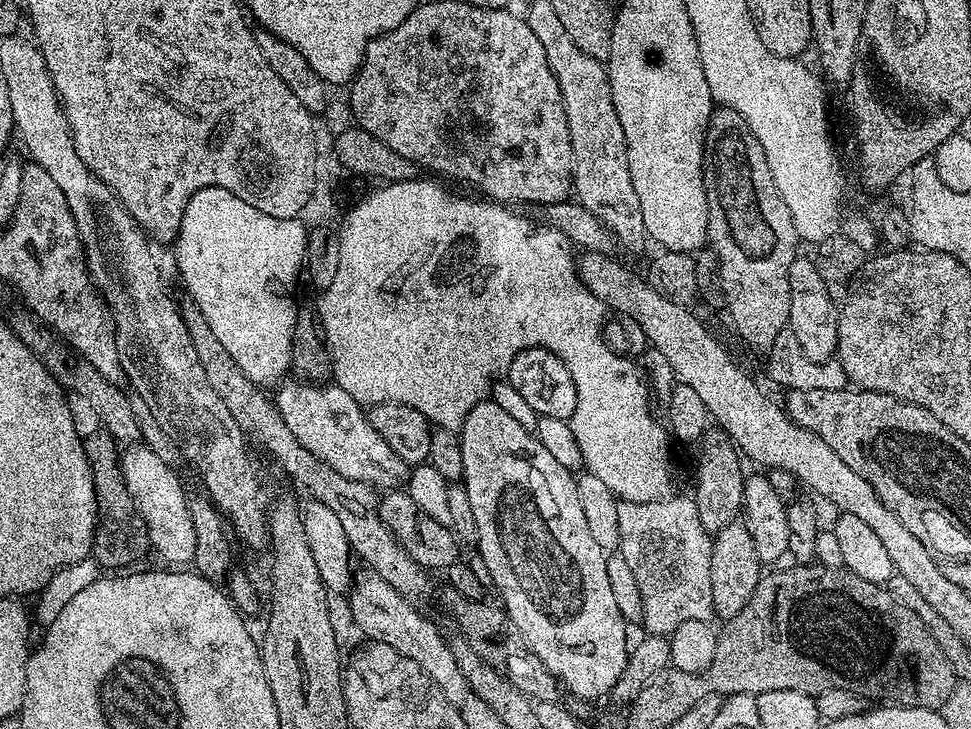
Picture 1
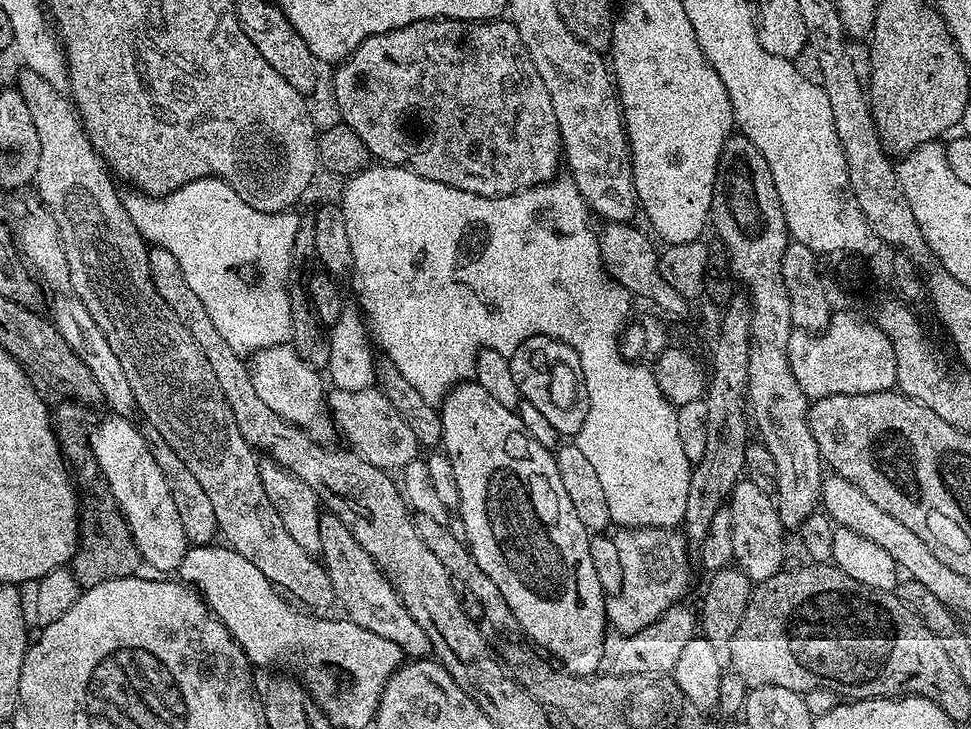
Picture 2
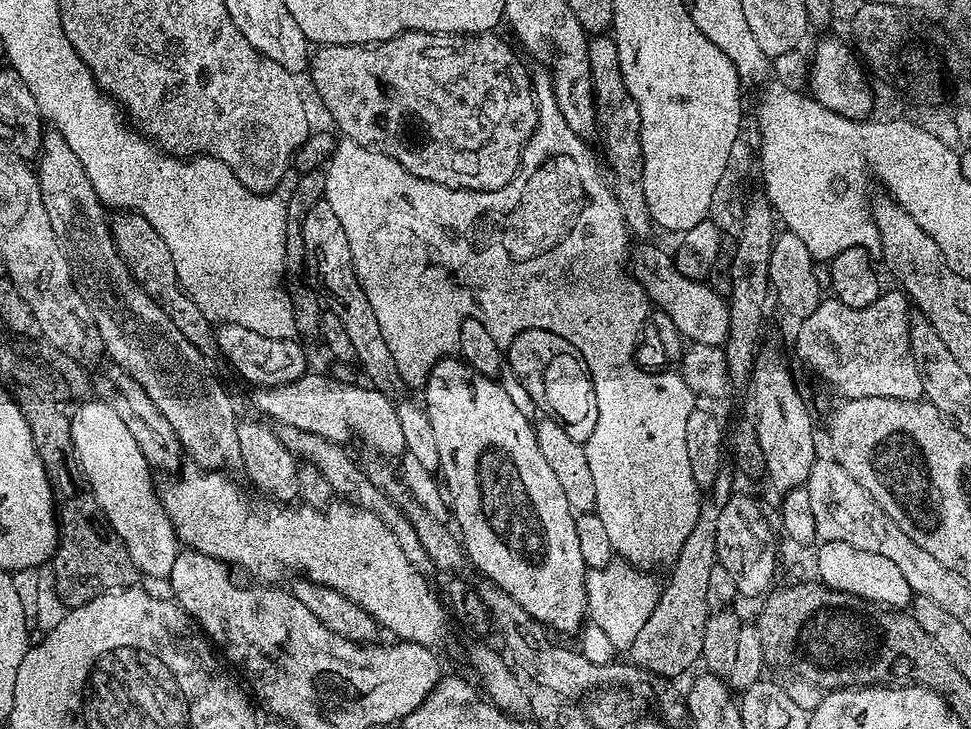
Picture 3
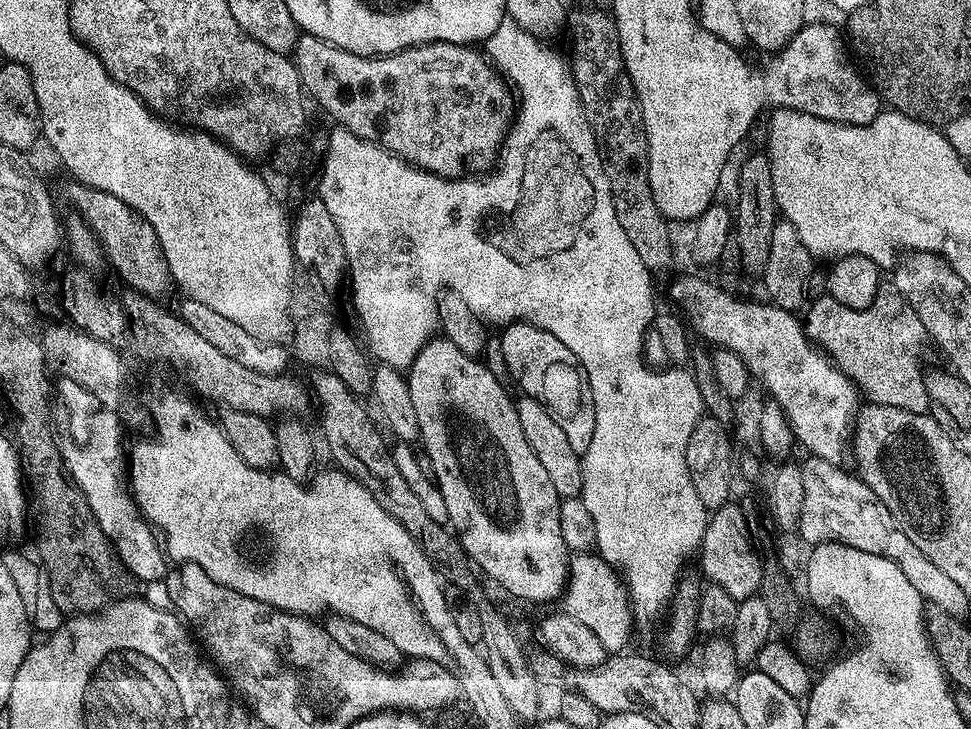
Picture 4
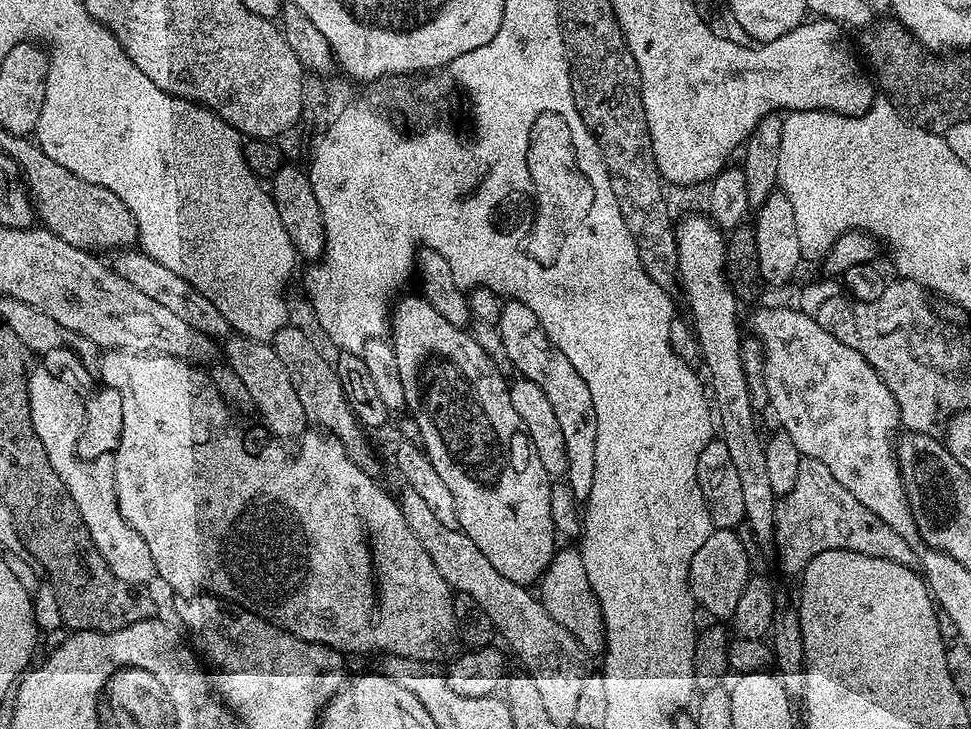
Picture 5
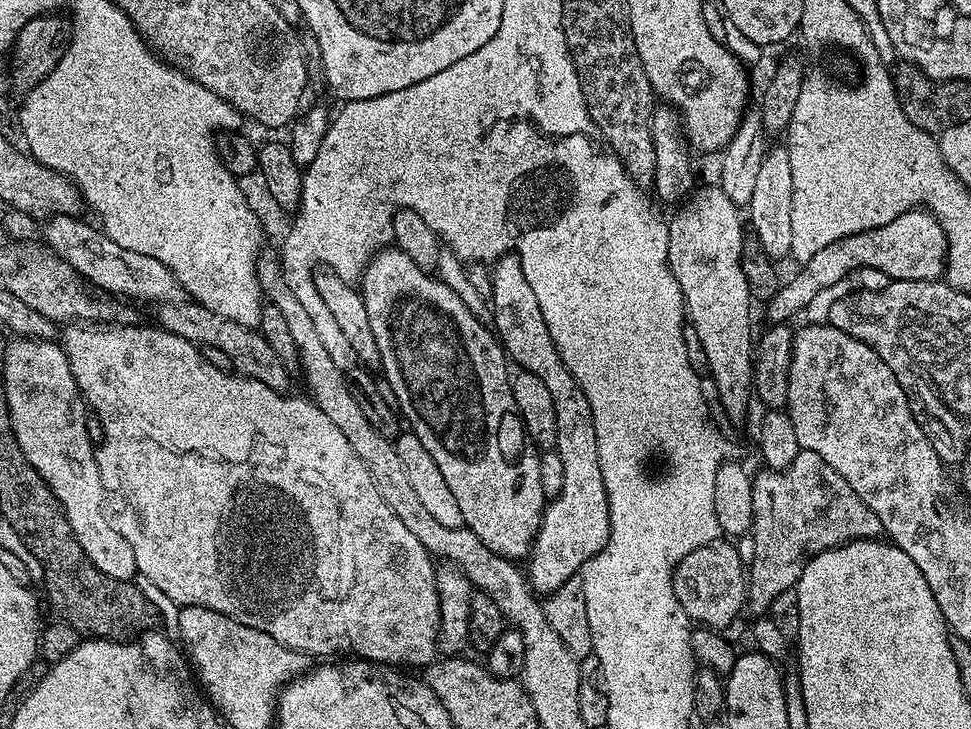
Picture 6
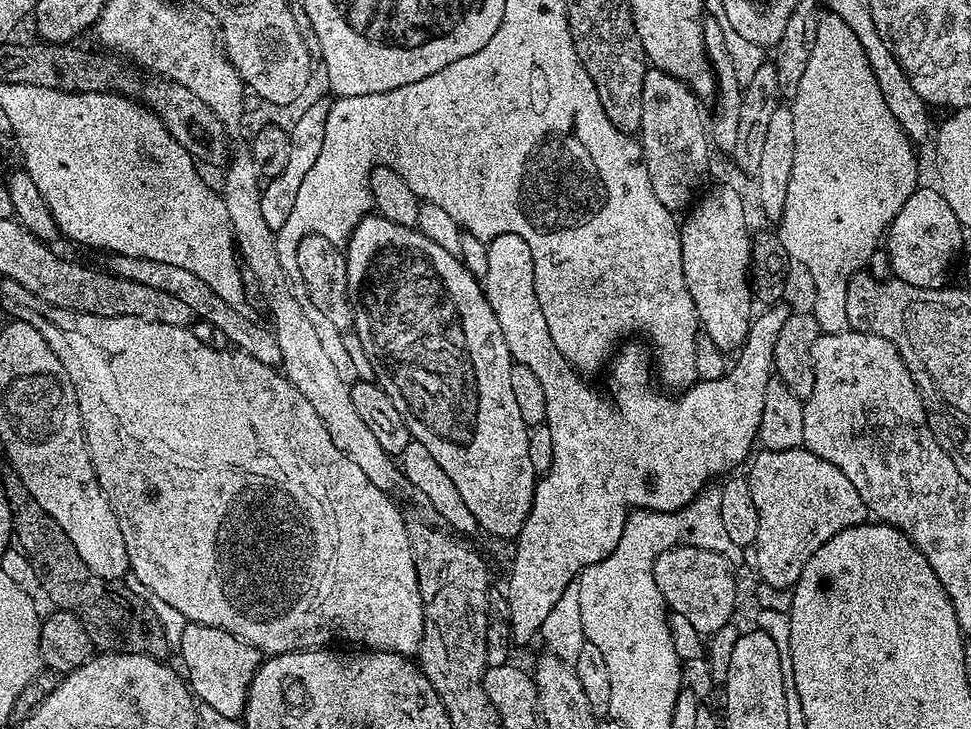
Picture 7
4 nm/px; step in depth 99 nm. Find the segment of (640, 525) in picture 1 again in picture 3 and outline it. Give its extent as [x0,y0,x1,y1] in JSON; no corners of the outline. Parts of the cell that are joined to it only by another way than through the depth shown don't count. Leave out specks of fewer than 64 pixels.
[586,559,661,650]

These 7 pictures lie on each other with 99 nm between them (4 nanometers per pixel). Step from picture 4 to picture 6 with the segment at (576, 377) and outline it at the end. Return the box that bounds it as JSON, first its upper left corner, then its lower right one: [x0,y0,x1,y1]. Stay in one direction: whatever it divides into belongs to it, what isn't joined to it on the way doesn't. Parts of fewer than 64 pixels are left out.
[490,254,610,594]

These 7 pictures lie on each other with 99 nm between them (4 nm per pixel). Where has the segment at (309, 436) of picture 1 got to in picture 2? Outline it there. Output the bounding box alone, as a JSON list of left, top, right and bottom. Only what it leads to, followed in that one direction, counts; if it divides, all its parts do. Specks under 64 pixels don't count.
[250,343,338,442]

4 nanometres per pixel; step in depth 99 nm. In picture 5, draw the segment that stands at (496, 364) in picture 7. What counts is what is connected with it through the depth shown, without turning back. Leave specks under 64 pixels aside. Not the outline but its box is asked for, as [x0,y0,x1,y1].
[390,294,558,586]

